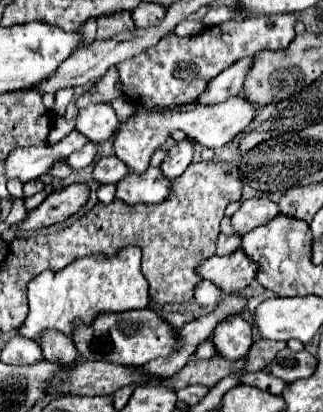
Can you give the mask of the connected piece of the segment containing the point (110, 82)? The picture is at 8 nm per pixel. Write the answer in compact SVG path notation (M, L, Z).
M110 68L94 88L90 88L84 96L80 96L76 100L76 108L86 108L88 104L98 104L98 102L108 104L120 96L122 96L122 86L120 86L120 78L118 78L118 70Z

